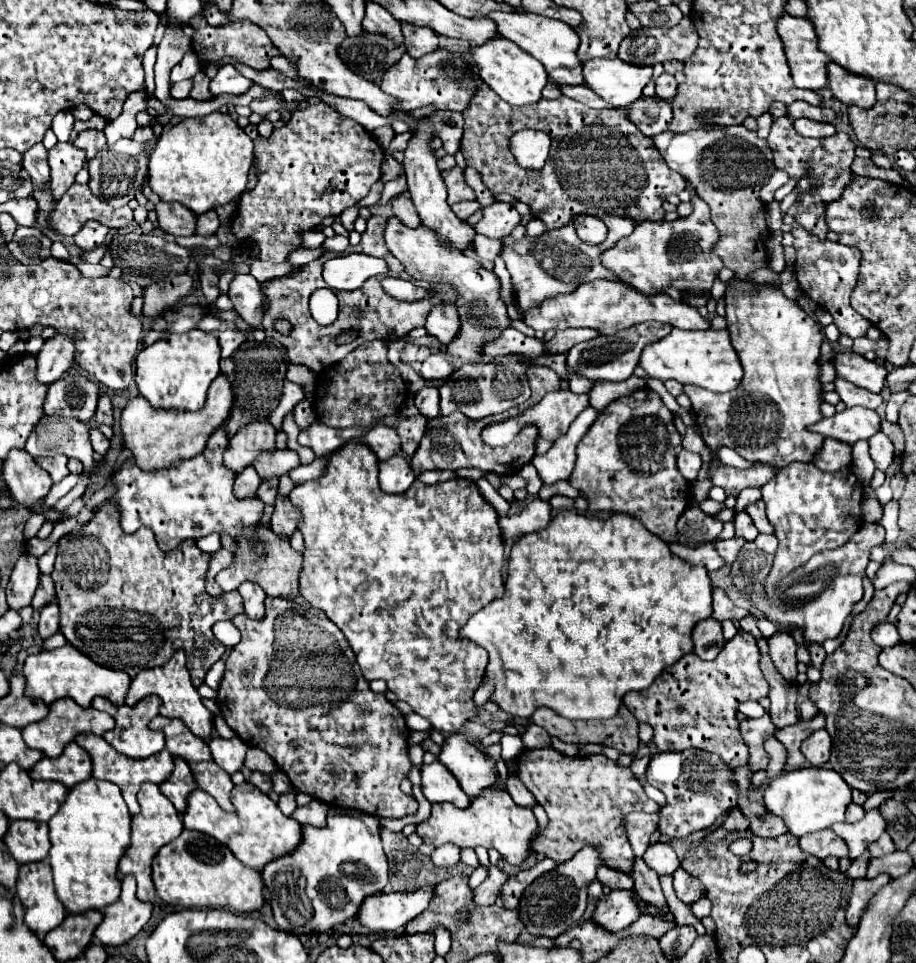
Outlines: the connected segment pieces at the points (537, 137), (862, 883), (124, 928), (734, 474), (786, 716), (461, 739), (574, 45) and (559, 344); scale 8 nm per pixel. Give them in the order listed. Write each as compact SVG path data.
M524 129L512 135L510 145L518 165L522 165L524 169L542 169L548 159L550 137L544 131Z
M878 875L876 879L858 879L858 881L854 881L850 903L848 903L848 909L846 909L846 923L850 927L858 925L858 917L862 915L862 909L866 907L866 901L870 901L870 897L882 885L886 885L886 881L890 881L890 877L886 877L886 875Z
M128 875L122 881L120 899L104 909L104 919L94 931L94 937L108 947L124 945L148 923L150 913L152 905L136 899L136 881Z
M756 463L752 469L736 469L736 467L716 467L710 469L712 485L718 485L726 491L726 495L736 497L746 487L762 487L770 477L774 477L776 469L770 469L770 465Z
M748 615L740 621L740 627L746 633L752 633L758 641L760 647L760 669L770 685L770 717L774 721L774 725L778 727L786 727L786 725L794 725L798 721L798 711L796 711L796 699L798 699L798 685L790 683L786 679L782 679L782 675L778 673L778 669L774 667L774 663L770 661L770 653L768 653L768 641L766 637L760 633L758 629L758 619L754 615Z
M454 733L444 741L438 759L458 779L468 797L476 797L482 789L496 785L498 771L494 761L484 757L462 733Z
M492 11L488 17L498 25L498 33L510 41L514 41L520 49L524 49L528 55L538 59L550 79L556 83L568 83L568 85L582 85L582 61L576 57L578 49L578 35L576 31L562 23L554 21L550 17L538 15L538 13L528 13L528 11L518 11L518 13L506 13L506 11Z
M566 329L562 333L556 333L548 343L546 343L546 353L554 355L554 353L566 353L568 349L572 349L576 343L588 341L598 337L598 333L590 333L590 329Z

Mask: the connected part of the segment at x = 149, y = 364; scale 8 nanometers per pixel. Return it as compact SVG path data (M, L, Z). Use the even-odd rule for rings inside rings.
M192 329L182 335L168 335L150 347L144 347L136 357L136 385L142 397L150 401L154 409L174 409L174 411L196 411L204 405L206 389L220 373L220 345L212 333Z

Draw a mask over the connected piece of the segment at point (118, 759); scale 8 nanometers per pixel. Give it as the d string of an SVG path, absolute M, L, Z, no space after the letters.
M84 733L84 735L78 735L74 741L76 741L82 749L86 749L88 755L92 757L92 765L94 765L92 775L94 775L96 779L112 781L112 783L116 783L116 785L122 789L124 801L126 801L126 805L128 805L128 809L130 809L132 815L138 815L138 813L140 813L140 805L138 805L138 801L136 801L136 793L138 793L140 785L142 785L144 781L152 781L152 783L160 785L162 781L166 781L166 779L170 777L170 773L172 773L172 769L174 769L174 757L172 757L166 749L160 751L160 753L156 753L156 755L152 755L152 757L148 757L148 759L132 759L132 757L126 757L126 755L114 751L114 747L106 745L104 737L98 737L98 735L86 735L86 733Z

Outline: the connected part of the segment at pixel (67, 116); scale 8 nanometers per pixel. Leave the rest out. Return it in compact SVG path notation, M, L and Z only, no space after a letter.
M60 111L52 121L52 129L54 129L58 141L68 141L72 127L74 127L74 117L70 111Z

